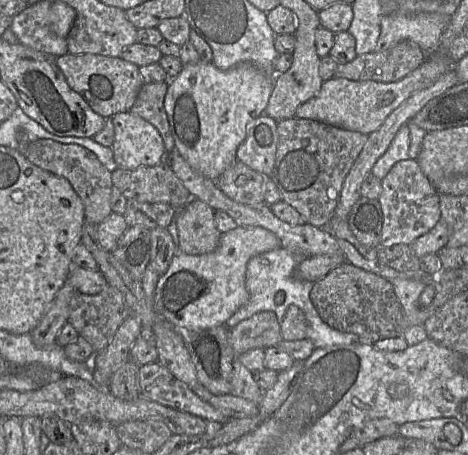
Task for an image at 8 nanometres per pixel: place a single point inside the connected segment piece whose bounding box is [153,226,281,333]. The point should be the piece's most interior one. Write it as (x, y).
(197, 292)

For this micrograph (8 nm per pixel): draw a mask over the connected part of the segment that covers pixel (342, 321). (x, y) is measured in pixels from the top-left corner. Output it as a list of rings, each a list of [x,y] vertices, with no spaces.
[[[344,262],[315,281],[310,299],[321,319],[331,328],[359,337],[396,337],[408,328],[407,318],[390,281]]]

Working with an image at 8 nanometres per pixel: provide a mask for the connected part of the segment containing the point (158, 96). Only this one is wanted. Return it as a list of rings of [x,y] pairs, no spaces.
[[[168,81],[144,83],[131,108],[131,112],[150,122],[160,133],[167,153],[175,148],[164,99],[168,90]]]

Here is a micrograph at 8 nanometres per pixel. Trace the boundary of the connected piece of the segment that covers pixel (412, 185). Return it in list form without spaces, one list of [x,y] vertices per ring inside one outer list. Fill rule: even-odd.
[[[416,160],[397,162],[381,181],[378,201],[383,214],[380,246],[410,245],[432,230],[441,219],[439,194],[421,171]]]

